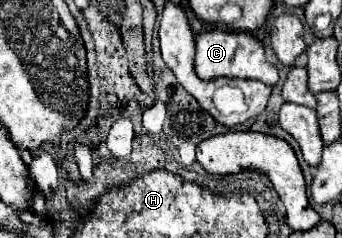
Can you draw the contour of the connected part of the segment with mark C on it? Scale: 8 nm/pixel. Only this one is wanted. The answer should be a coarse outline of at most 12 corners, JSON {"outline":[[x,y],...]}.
{"outline":[[202,32],[202,80],[254,78],[268,86],[278,70],[246,32]]}

